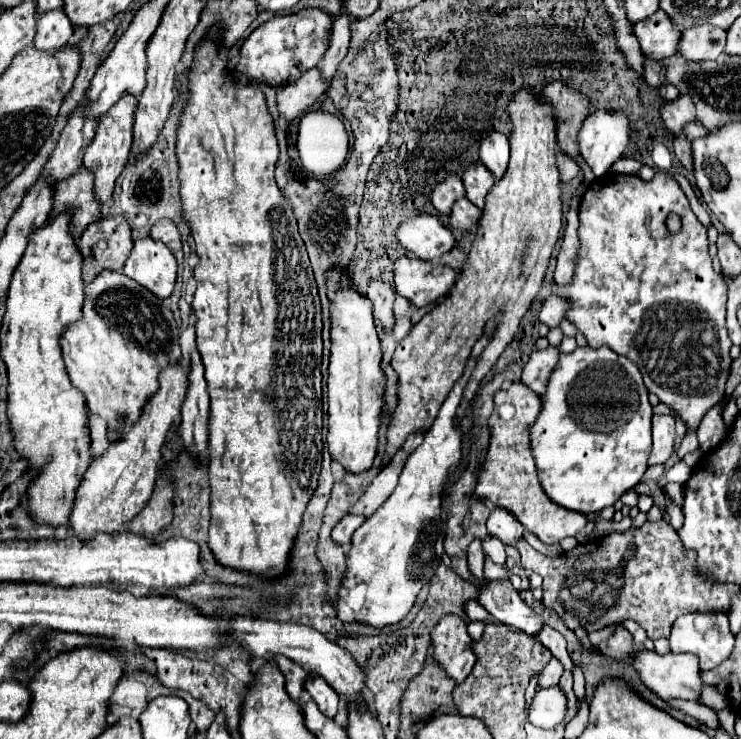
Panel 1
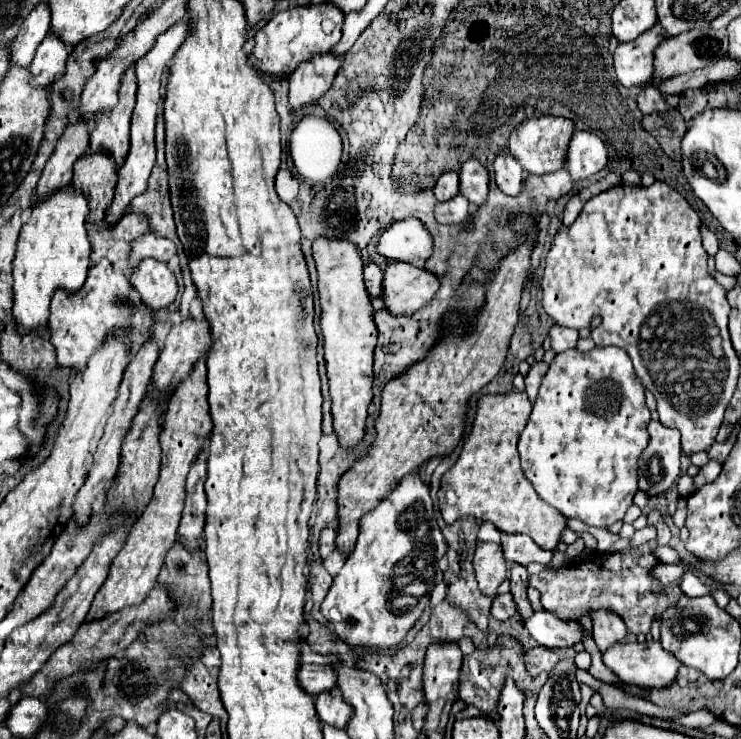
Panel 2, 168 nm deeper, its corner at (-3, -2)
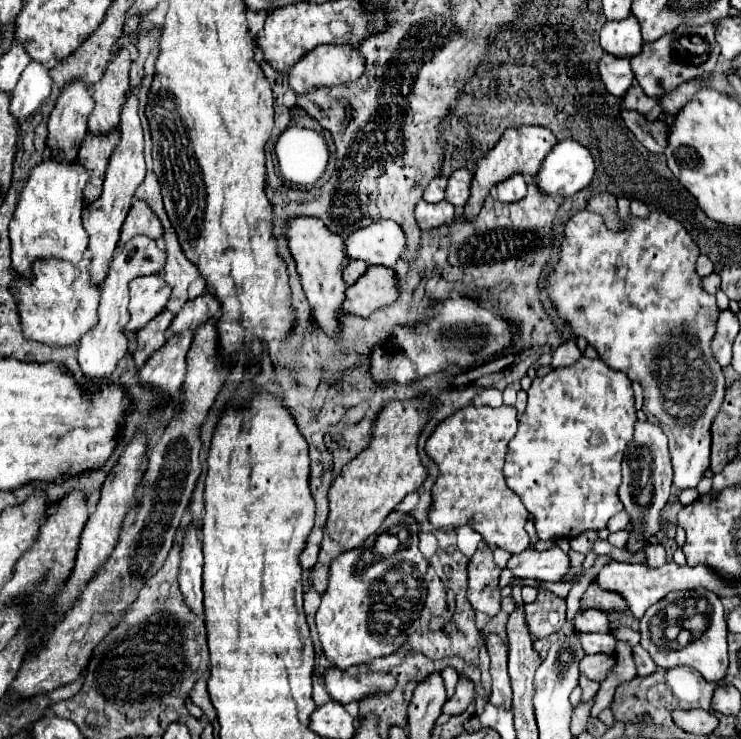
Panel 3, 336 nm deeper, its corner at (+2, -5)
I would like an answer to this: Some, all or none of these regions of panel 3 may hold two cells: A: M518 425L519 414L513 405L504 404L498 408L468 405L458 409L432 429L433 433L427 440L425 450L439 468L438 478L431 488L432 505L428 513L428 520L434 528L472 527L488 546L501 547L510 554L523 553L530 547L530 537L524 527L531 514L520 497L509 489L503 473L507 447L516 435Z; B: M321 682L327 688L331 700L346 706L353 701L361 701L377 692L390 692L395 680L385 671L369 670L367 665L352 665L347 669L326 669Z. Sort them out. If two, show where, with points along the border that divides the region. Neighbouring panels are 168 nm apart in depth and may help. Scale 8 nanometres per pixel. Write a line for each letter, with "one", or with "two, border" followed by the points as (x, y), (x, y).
A: one
B: one

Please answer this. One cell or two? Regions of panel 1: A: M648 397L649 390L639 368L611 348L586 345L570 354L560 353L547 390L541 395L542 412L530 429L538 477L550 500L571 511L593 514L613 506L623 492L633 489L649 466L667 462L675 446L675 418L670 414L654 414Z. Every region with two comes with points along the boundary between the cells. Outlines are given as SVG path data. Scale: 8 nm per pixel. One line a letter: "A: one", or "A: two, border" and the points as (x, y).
A: two, border (653, 413), (650, 420), (652, 445), (646, 458), (646, 462), (649, 465)

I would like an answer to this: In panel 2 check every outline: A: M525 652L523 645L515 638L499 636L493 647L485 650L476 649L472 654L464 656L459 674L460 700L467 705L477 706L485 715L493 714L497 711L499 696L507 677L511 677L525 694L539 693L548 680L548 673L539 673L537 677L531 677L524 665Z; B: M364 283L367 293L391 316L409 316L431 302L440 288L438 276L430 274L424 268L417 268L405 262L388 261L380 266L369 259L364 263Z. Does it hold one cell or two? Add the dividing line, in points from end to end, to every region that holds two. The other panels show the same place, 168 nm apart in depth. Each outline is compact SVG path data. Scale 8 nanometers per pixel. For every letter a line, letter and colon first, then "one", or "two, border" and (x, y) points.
A: one
B: two, border (382, 266), (381, 290), (376, 301)

